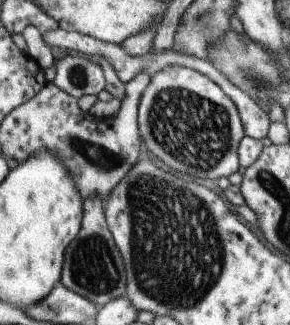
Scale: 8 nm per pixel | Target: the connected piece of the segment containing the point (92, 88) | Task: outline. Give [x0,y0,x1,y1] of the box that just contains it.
[50,53,104,99]

